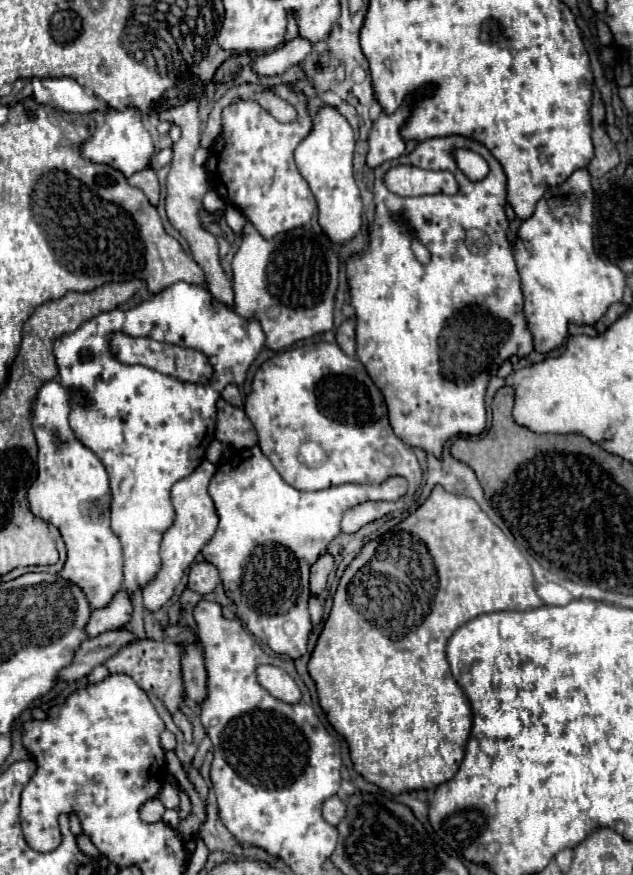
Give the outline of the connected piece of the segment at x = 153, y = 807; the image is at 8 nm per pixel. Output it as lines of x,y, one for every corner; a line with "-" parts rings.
148,800
144,806
142,806
142,810
140,810
140,814
142,814
142,820
144,822
158,822
160,818
162,818
162,814
164,814
164,804
160,802
160,800

